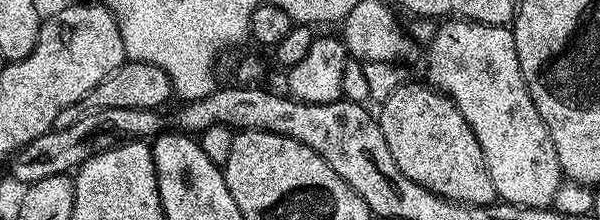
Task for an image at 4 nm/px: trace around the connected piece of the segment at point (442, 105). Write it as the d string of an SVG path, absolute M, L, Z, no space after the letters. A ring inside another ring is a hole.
M401 84L385 103L380 105L379 119L383 138L387 138L387 147L399 170L421 187L441 195L445 199L456 200L461 204L492 204L498 199L491 174L487 170L487 162L483 158L483 150L471 130L467 126L467 118L455 106L450 96L425 84Z

